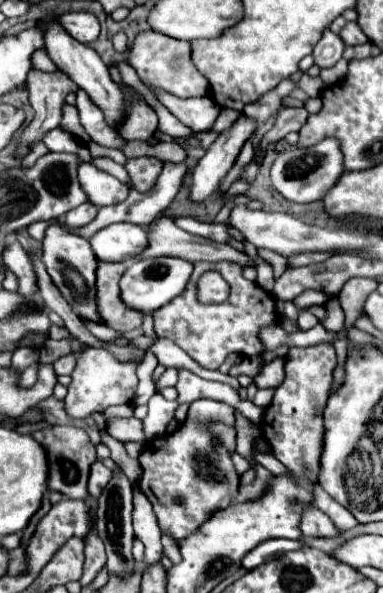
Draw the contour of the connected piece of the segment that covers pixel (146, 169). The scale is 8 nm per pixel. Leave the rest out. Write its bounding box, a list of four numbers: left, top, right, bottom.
[124,156,162,192]

